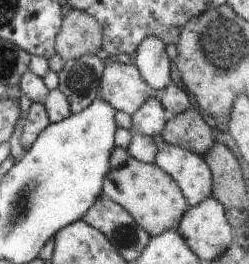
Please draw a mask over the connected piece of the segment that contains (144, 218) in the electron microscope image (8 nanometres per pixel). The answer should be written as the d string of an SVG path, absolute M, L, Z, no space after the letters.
M129 156L122 167L109 169L104 177L102 189L102 194L128 211L132 219L150 237L156 237L164 231L177 230L189 208L181 189L168 173L164 173L156 164L141 162L132 156Z

